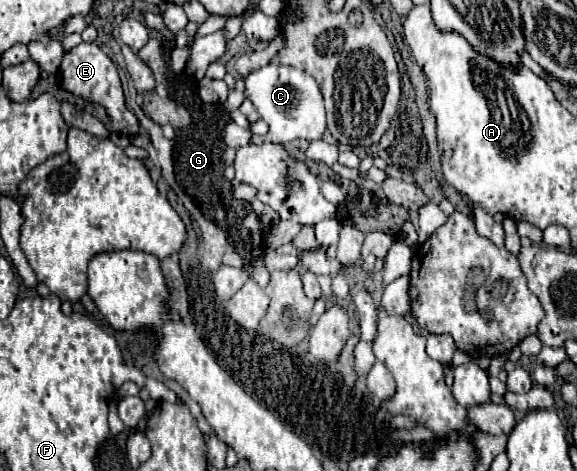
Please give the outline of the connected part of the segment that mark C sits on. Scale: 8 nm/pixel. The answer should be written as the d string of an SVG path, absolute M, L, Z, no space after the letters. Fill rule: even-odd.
M274 63L260 67L246 77L246 97L254 103L260 117L270 125L268 139L272 141L280 141L284 145L294 139L316 141L322 139L322 133L326 131L326 113L320 87L304 71Z

